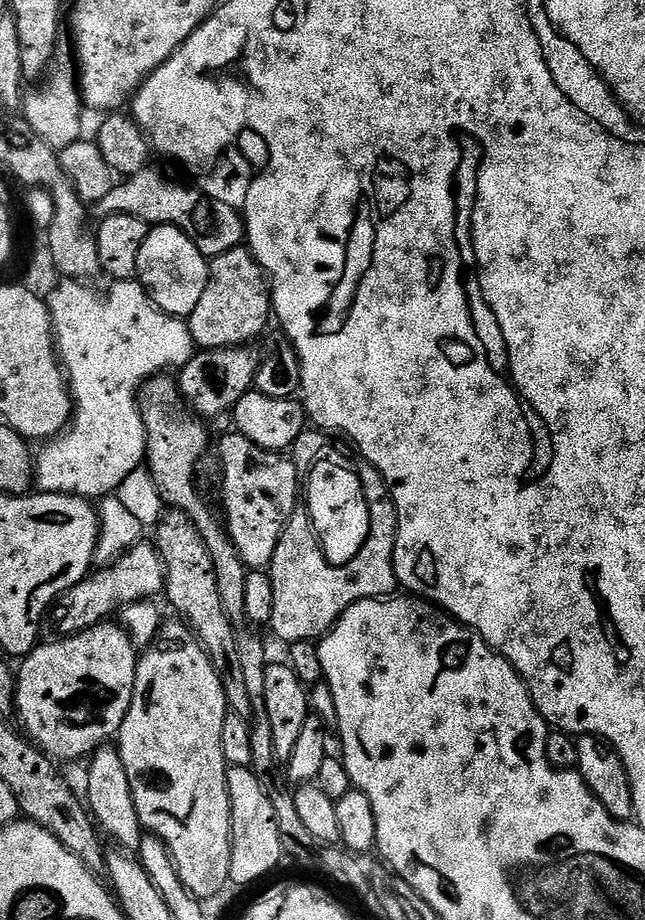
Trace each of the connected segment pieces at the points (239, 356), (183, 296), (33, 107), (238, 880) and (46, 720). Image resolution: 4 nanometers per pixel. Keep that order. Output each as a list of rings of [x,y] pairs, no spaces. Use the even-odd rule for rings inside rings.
[[[248,346],[238,348],[209,348],[197,351],[190,362],[186,362],[178,372],[180,393],[184,402],[201,418],[231,413],[246,393],[253,391],[256,372],[260,368],[261,357],[252,353]]]
[[[156,226],[149,231],[146,242],[142,242],[136,275],[157,308],[162,309],[168,316],[184,318],[190,312],[188,292],[199,294],[206,290],[208,266],[209,261],[198,250],[196,241],[191,240],[181,228]]]
[[[66,34],[57,37],[55,42],[54,72],[52,80],[44,86],[29,89],[22,100],[22,113],[30,126],[29,131],[57,150],[64,149],[81,139],[83,99],[79,91],[79,69],[75,58],[75,43]]]
[[[229,767],[228,793],[232,811],[232,853],[228,878],[233,885],[252,884],[255,880],[270,875],[284,856],[278,822],[274,818],[274,806],[270,806],[268,791],[260,785],[260,779],[255,776],[251,767]]]
[[[101,622],[76,635],[53,638],[49,644],[37,643],[31,654],[19,661],[20,672],[18,668],[14,680],[14,716],[20,719],[23,735],[53,761],[91,757],[101,744],[109,743],[119,733],[130,710],[138,648],[127,628],[110,623]]]

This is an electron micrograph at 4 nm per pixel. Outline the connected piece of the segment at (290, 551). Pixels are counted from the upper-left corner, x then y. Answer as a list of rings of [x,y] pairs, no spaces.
[[[367,462],[361,463],[358,468],[361,484],[364,487],[366,502],[369,506],[370,532],[366,538],[361,552],[348,565],[336,568],[327,562],[320,542],[312,529],[311,518],[307,507],[297,507],[296,513],[284,527],[282,538],[278,542],[278,550],[274,550],[274,558],[270,565],[270,575],[274,588],[274,614],[270,631],[280,640],[285,640],[285,645],[307,641],[319,641],[332,631],[335,624],[340,621],[340,616],[347,608],[363,600],[379,600],[388,598],[397,591],[398,581],[396,567],[394,566],[394,550],[398,542],[398,510],[392,501],[388,483],[382,478],[378,469]]]

